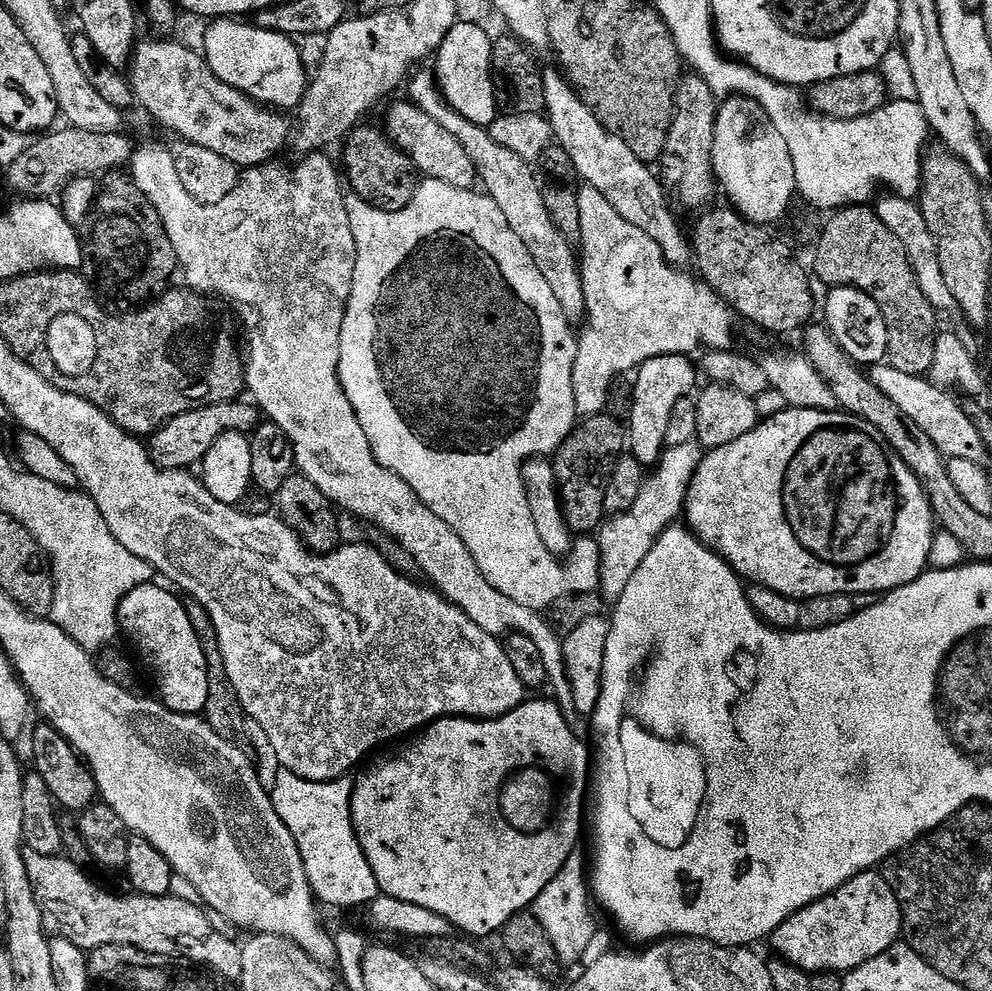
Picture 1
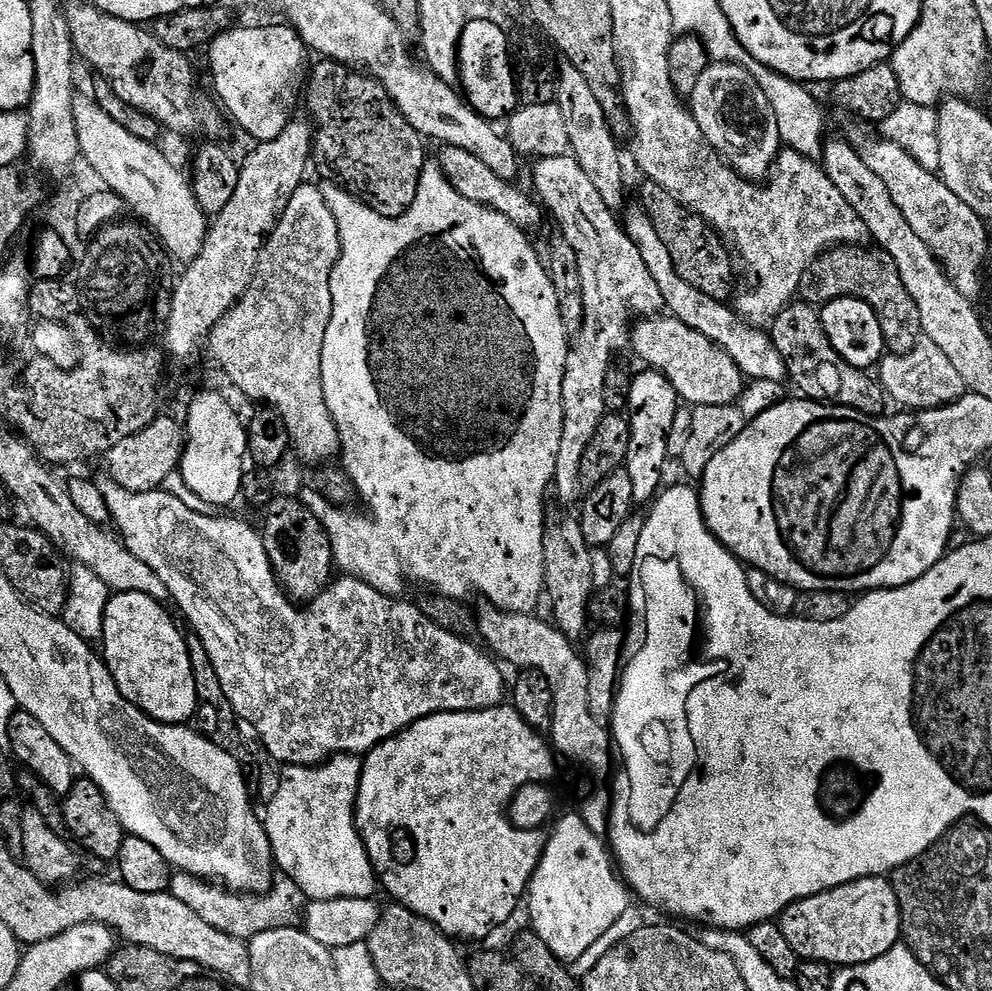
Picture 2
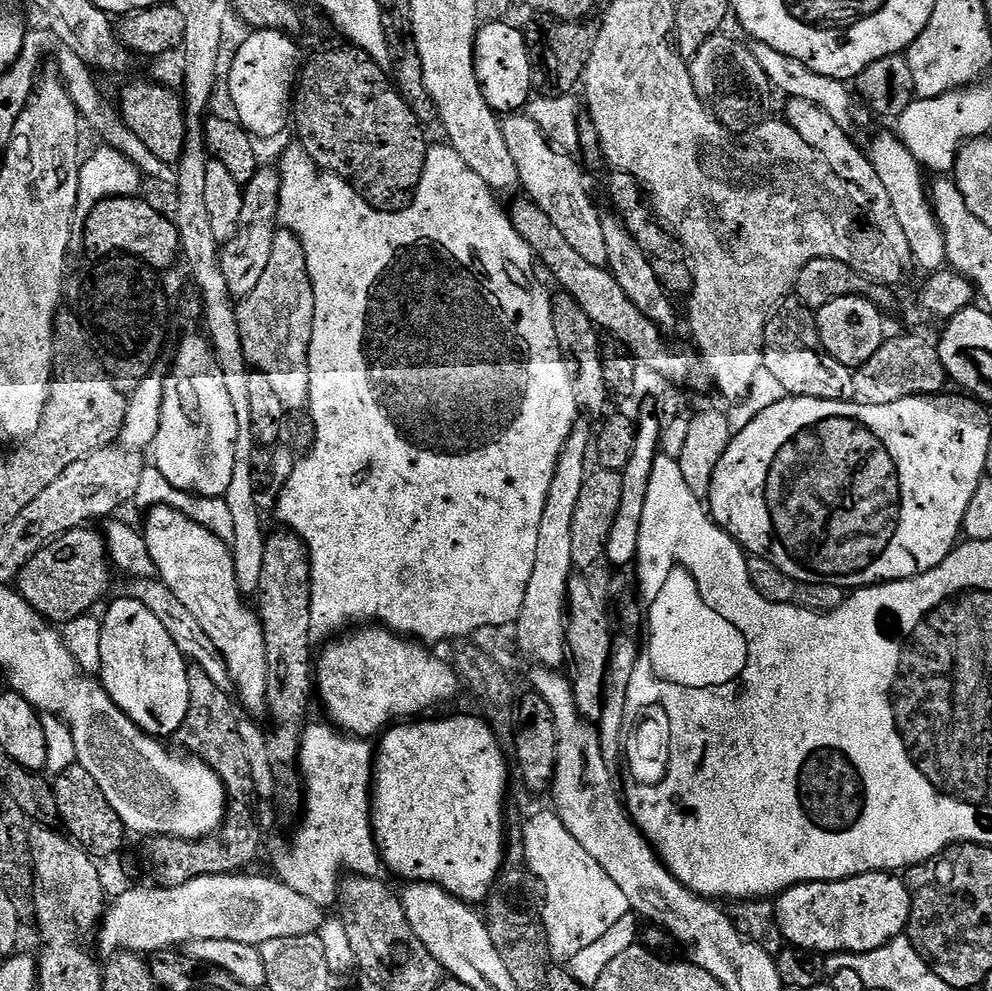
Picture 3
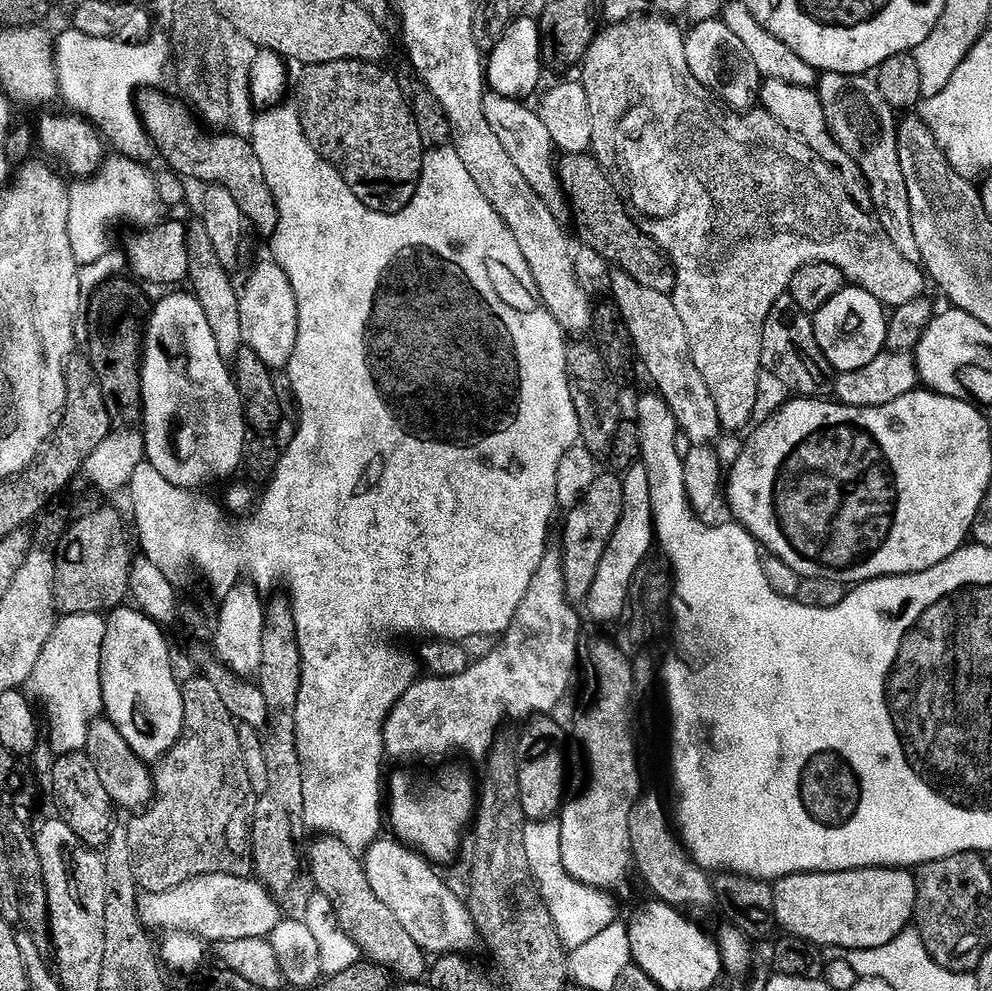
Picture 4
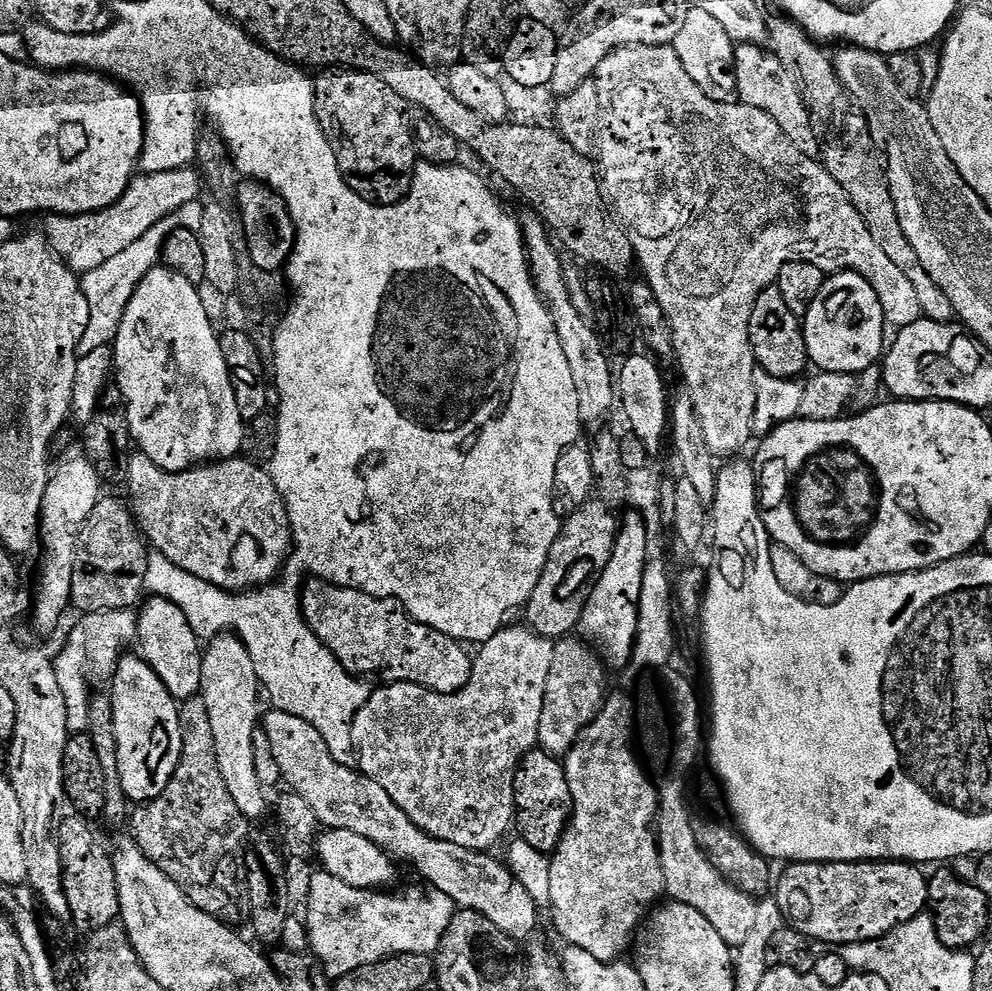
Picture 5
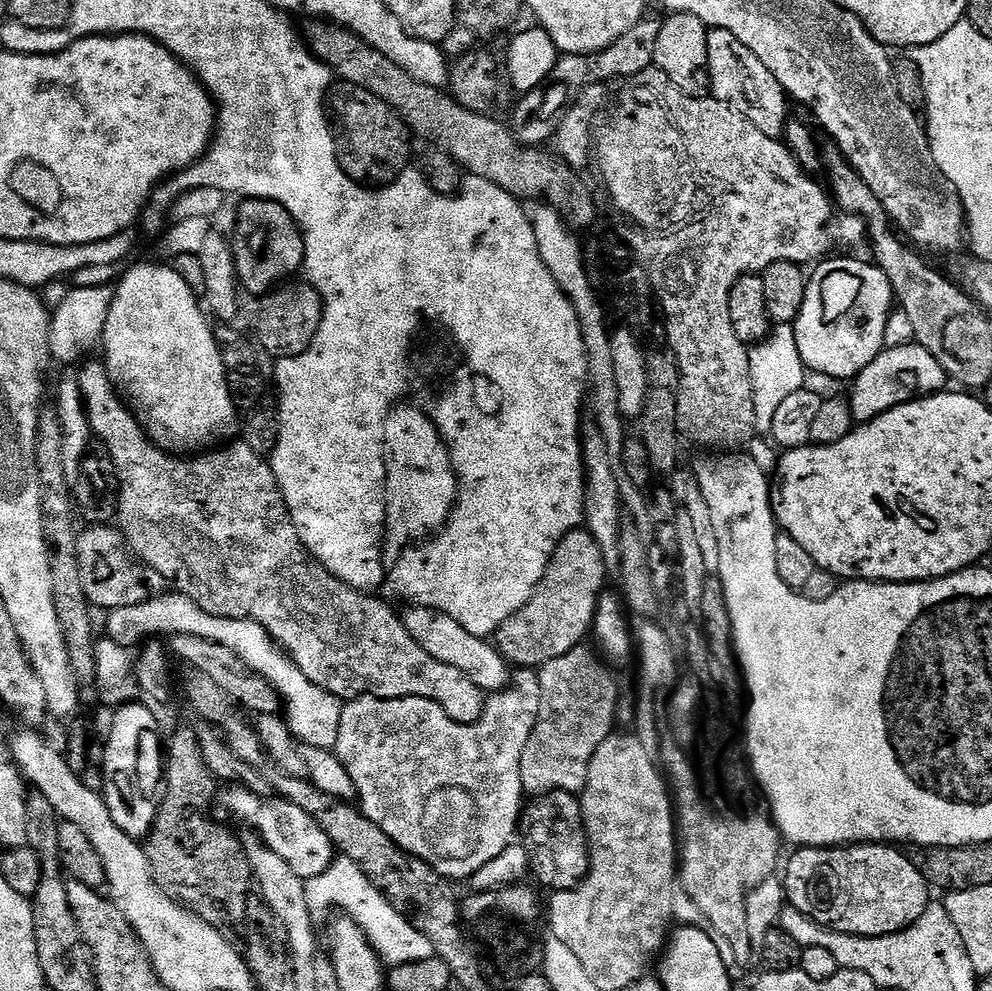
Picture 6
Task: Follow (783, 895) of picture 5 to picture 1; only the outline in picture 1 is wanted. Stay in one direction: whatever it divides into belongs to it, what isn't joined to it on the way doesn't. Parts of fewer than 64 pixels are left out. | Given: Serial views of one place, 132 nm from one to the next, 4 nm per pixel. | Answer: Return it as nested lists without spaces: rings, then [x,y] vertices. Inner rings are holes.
[[[869,870],[850,878],[838,890],[834,890],[821,900],[814,901],[800,912],[795,912],[782,926],[772,931],[770,943],[776,947],[775,955],[781,960],[789,960],[794,966],[798,966],[803,972],[815,974],[818,972],[839,972],[847,974],[853,972],[858,966],[870,962],[870,958],[878,958],[886,950],[890,950],[892,944],[897,943],[902,936],[900,922],[900,907],[894,890],[884,881],[879,871]]]

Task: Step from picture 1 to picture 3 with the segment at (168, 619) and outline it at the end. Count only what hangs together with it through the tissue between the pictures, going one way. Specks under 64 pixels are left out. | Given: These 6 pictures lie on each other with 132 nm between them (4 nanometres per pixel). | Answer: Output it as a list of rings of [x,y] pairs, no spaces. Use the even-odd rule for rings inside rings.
[[[125,598],[116,600],[104,612],[104,620],[99,621],[100,641],[102,642],[102,658],[98,679],[103,684],[106,694],[144,731],[147,736],[157,738],[175,737],[176,731],[186,718],[186,710],[190,710],[190,682],[188,681],[189,661],[174,646],[174,638],[166,634],[166,626],[142,606],[142,602]]]

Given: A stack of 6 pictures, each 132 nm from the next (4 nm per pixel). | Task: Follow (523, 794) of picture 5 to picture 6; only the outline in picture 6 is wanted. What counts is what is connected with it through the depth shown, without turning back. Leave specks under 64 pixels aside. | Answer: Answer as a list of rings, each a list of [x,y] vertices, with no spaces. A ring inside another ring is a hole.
[[[548,792],[544,796],[535,797],[531,803],[529,808],[527,805],[523,809],[518,825],[521,843],[527,850],[531,875],[552,892],[576,888],[589,870],[588,836],[584,832],[579,799],[570,792]]]

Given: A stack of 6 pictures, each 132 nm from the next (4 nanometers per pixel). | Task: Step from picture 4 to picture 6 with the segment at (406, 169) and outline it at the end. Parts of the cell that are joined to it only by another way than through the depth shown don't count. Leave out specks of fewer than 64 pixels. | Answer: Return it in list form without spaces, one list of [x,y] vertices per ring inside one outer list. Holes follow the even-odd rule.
[[[337,83],[326,104],[335,136],[336,157],[352,180],[365,186],[383,186],[397,180],[414,156],[414,140],[389,104],[353,84]]]

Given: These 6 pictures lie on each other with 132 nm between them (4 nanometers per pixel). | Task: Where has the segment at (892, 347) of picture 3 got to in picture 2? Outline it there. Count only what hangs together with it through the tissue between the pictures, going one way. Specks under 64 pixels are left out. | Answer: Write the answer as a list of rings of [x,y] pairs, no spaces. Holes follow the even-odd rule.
[[[922,338],[914,346],[914,350],[910,350],[901,356],[885,355],[878,365],[878,383],[884,389],[889,401],[897,400],[904,410],[923,410],[925,408],[944,408],[948,404],[954,403],[965,396],[966,389],[962,382],[962,374],[958,374],[958,370],[950,363],[950,358],[946,358],[946,354],[942,354],[942,350],[938,350],[938,346],[934,346],[934,342],[930,342],[927,338]]]

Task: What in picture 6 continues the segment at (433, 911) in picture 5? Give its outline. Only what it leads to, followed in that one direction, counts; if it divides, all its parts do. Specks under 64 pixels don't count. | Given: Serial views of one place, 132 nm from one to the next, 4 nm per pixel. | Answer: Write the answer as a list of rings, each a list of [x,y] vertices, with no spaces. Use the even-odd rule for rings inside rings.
[[[337,855],[331,866],[322,874],[304,881],[304,889],[306,906],[310,906],[310,914],[314,921],[327,921],[328,911],[331,908],[340,908],[336,910],[350,917],[363,930],[364,937],[370,941],[372,949],[385,965],[422,962],[436,955],[434,946],[430,946],[430,938],[426,938],[426,934],[415,928],[412,921],[376,889],[374,882],[370,882],[370,878],[362,874],[360,867],[350,862],[350,858]]]

